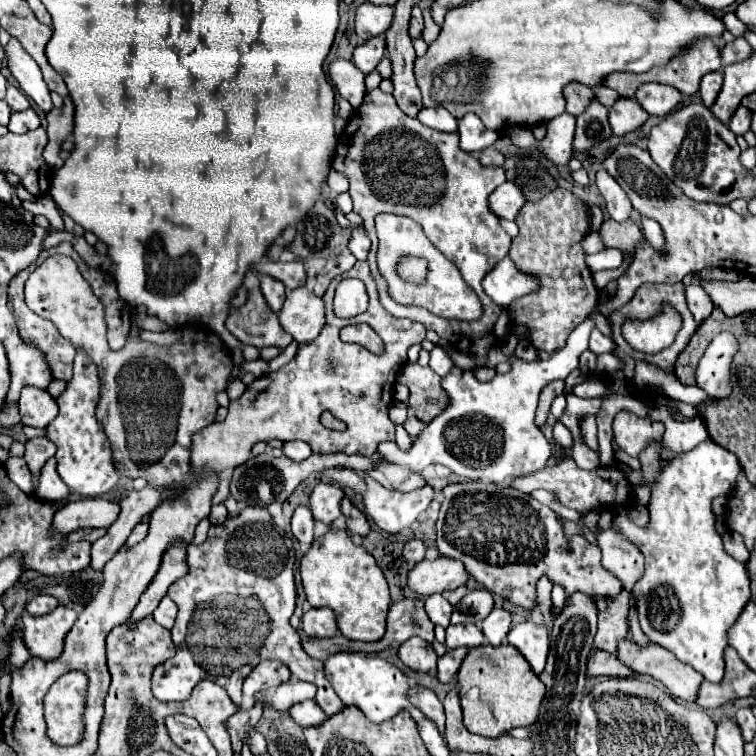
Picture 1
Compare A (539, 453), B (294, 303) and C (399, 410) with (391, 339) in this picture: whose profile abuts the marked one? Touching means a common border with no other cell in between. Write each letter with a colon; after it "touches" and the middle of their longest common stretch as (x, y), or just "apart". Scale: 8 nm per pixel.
A: touches (383, 442)
B: touches (321, 327)
C: touches (389, 413)

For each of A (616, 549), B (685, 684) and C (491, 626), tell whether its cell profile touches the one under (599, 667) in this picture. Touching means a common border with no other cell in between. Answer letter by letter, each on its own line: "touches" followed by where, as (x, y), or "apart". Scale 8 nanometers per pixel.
A: apart
B: touches (624, 662)
C: apart

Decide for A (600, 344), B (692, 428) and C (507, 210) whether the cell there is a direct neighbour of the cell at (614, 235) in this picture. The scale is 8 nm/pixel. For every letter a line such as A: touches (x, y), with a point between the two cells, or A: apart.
A: apart
B: apart
C: apart

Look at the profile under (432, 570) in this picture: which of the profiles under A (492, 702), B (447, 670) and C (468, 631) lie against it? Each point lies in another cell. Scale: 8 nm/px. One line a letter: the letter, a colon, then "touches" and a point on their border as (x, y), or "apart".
A: apart
B: apart
C: apart

